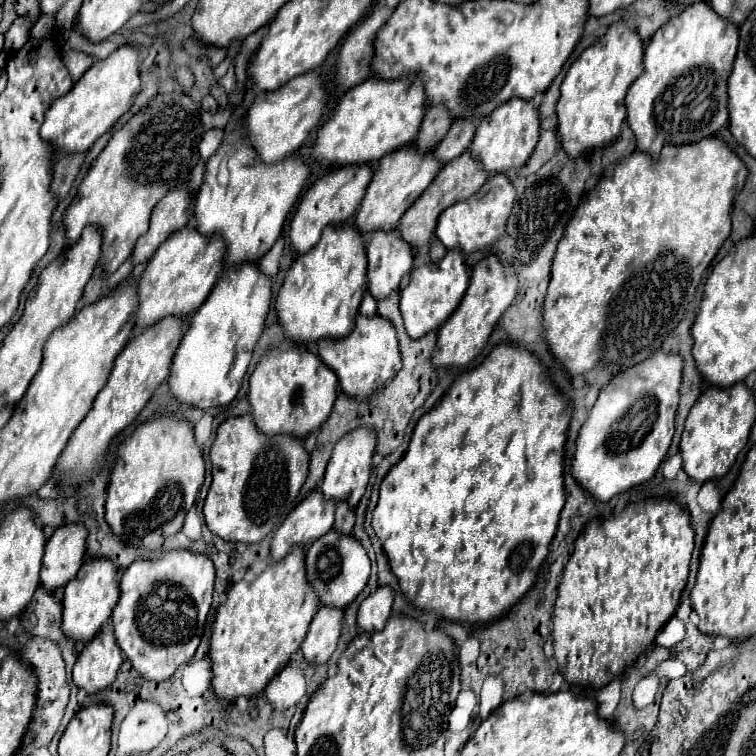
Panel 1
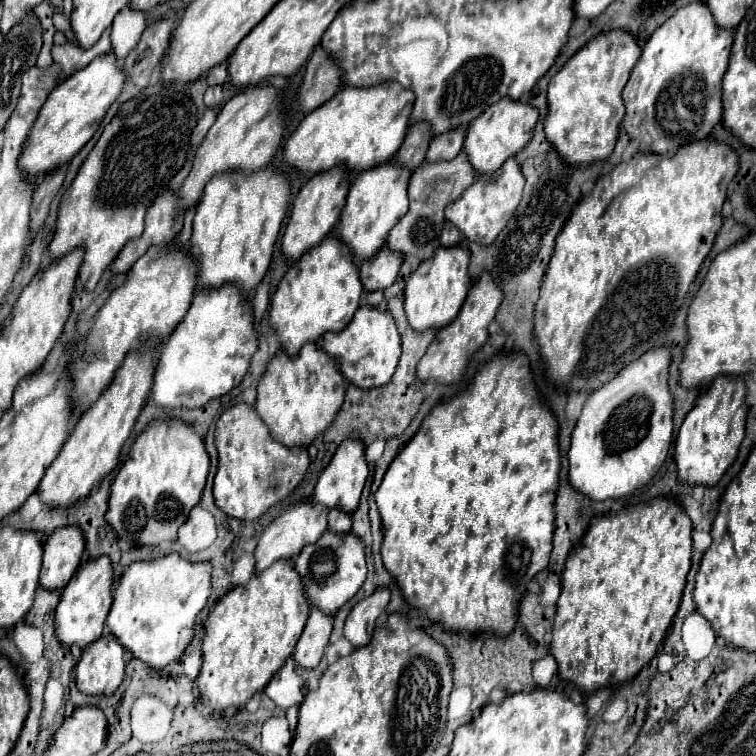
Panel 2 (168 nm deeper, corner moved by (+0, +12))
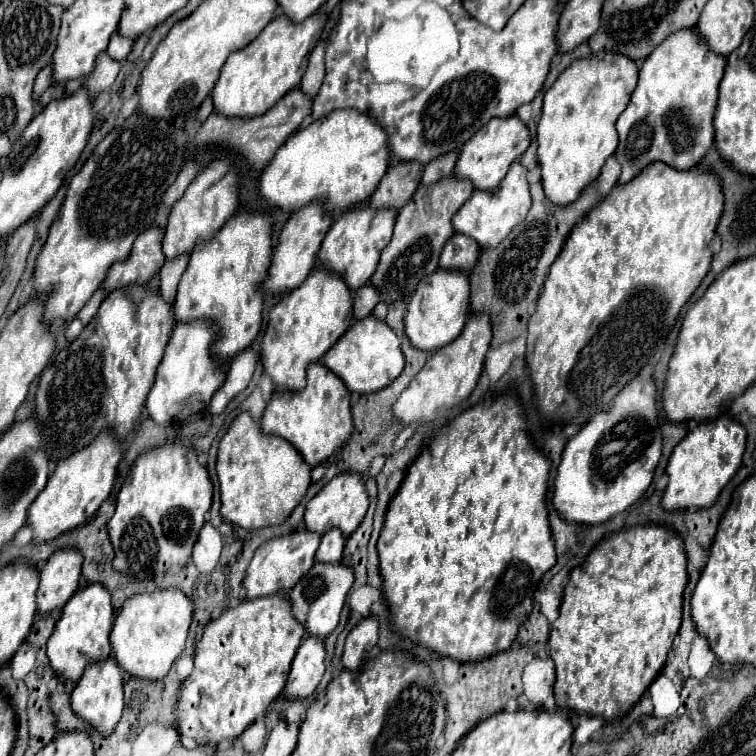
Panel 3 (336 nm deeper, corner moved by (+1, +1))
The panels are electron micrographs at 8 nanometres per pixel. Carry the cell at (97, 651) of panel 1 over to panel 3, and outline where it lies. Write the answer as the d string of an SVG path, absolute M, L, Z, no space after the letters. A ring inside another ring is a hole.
M108 657L104 661L98 661L94 665L88 665L82 679L78 681L78 685L72 691L72 711L76 713L76 717L80 715L80 719L84 719L92 729L96 729L100 735L110 735L116 727L116 723L120 721L122 715L122 671L116 663L116 659Z

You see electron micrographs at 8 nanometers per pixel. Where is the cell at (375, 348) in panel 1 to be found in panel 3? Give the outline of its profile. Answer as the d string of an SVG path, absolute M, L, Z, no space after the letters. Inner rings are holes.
M366 317L356 321L336 345L324 355L324 365L338 375L344 385L354 393L374 393L388 387L404 369L404 355L400 349L400 337L380 319Z

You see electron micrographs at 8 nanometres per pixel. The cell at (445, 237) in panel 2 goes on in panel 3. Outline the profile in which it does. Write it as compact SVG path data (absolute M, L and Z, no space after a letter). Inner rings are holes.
M456 233L452 239L448 239L448 243L442 249L440 269L462 271L470 275L478 259L480 259L480 245L472 237Z

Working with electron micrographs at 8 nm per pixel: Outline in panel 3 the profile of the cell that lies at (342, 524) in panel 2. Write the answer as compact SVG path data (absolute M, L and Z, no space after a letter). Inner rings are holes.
M332 529L326 535L322 535L320 547L316 551L316 563L340 563L344 541L346 539L338 529Z

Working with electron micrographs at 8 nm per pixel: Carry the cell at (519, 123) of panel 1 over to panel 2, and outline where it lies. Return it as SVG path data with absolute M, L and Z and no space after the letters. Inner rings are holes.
M503 98L491 104L477 120L473 120L465 136L463 150L469 156L473 168L481 174L499 170L509 156L515 156L519 150L523 150L529 144L529 140L533 138L533 128L537 124L537 118L539 110L531 104L523 104L511 98Z

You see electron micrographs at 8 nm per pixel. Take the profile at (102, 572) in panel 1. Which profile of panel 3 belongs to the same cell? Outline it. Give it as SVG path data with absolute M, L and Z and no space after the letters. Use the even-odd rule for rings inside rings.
M88 585L80 591L76 591L72 595L72 599L66 603L66 607L62 609L62 615L54 627L54 633L48 639L46 655L48 655L50 667L54 669L54 673L60 679L76 685L78 679L82 677L84 669L90 663L108 659L112 653L110 639L108 639L112 623L114 623L114 607L110 603L108 591L104 591L104 587Z

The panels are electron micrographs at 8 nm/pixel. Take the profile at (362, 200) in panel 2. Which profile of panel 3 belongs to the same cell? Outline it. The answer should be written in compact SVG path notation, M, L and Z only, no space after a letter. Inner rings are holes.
M368 203L364 207L356 207L356 211L346 211L344 215L336 217L330 231L326 233L322 247L318 251L318 263L336 275L340 275L350 291L356 291L368 283L374 275L380 251L386 243L390 243L392 229L394 229L396 211L372 211Z

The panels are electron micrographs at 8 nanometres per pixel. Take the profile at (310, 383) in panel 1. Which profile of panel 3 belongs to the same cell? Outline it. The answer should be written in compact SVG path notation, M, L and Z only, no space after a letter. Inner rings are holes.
M320 363L308 367L308 385L302 391L274 393L260 427L266 435L280 435L288 439L302 455L310 467L324 463L336 449L344 447L346 439L352 435L352 411L350 411L350 391L344 387L342 379L336 377Z

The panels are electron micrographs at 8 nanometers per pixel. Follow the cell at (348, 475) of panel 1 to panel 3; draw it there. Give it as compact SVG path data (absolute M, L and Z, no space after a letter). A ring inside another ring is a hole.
M338 475L314 499L308 501L304 523L308 531L318 535L324 535L332 527L336 527L342 531L344 537L350 537L362 523L366 509L368 509L368 495L364 483L360 483L360 475Z

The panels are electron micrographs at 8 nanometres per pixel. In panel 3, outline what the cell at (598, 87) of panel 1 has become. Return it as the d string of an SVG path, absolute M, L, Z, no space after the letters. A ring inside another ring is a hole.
M608 53L604 59L578 59L574 61L566 71L560 73L560 77L554 81L554 85L544 95L544 107L542 117L538 121L538 163L542 169L542 187L544 195L564 207L574 203L582 189L596 181L600 175L602 165L606 159L616 151L618 147L618 131L616 131L616 119L626 109L632 91L638 83L638 67L632 63L632 59L624 55L612 55Z

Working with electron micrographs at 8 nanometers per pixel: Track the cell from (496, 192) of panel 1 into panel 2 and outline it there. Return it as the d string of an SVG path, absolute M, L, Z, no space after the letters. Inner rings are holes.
M509 158L501 170L493 174L481 174L473 186L465 190L461 198L451 202L445 208L445 220L451 222L453 226L459 228L459 232L477 244L491 244L497 234L507 226L511 220L517 204L521 202L521 192L523 192L523 174L521 166L515 162L515 158Z

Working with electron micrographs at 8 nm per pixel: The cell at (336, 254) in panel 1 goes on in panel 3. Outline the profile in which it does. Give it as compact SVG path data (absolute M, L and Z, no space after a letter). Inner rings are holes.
M316 267L306 281L282 297L268 315L260 353L264 373L270 375L274 391L300 391L306 387L306 367L316 363L324 353L344 335L352 321L352 293L342 279L328 275L326 269Z

